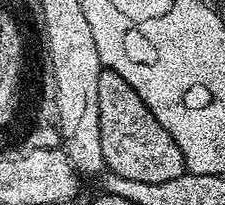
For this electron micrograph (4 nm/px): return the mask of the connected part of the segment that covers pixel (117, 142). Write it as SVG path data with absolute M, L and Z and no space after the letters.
M103 69L100 76L100 148L105 169L128 180L144 180L144 184L164 184L164 180L173 180L187 173L184 156L180 148L176 148L176 140L172 140L172 136L164 132L160 120L152 116L152 112L130 87L128 80L107 69Z

